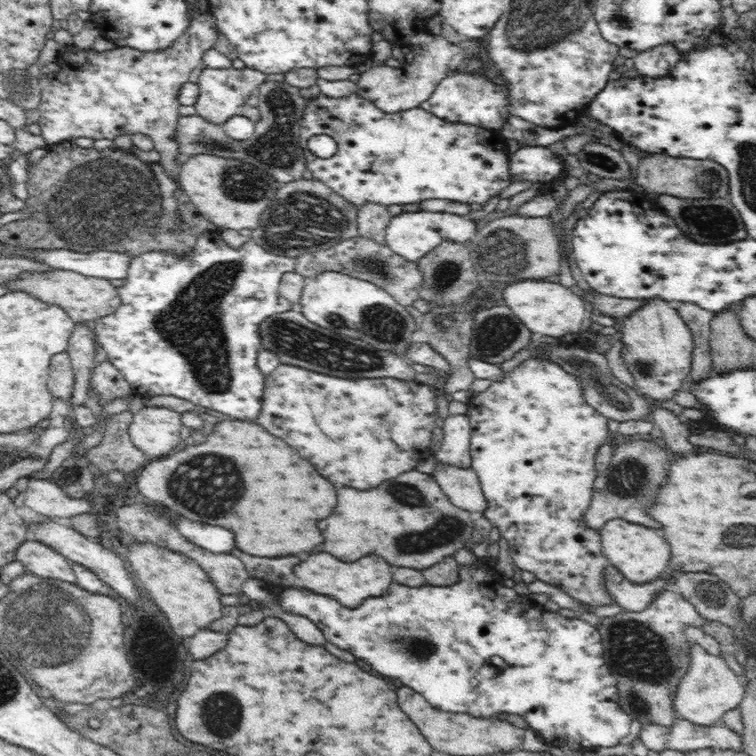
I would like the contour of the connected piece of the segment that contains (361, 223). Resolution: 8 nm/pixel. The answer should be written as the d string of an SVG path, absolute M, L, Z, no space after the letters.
M366 202L364 206L360 206L357 212L359 236L384 243L385 228L392 218L392 212L388 214L386 208L388 207L373 202Z

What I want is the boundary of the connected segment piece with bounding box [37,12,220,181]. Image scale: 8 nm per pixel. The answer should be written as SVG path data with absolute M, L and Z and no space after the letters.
M199 12L191 19L190 26L184 34L174 41L166 50L144 52L128 46L116 47L112 50L98 52L91 49L80 50L74 45L62 46L57 54L60 70L56 72L54 81L41 84L41 99L39 102L41 135L48 145L72 140L73 138L91 138L92 140L114 140L116 136L131 136L134 132L148 135L154 143L154 150L160 154L160 166L167 170L171 178L178 179L178 168L185 159L178 151L178 141L174 139L174 130L178 126L180 101L178 96L186 82L189 82L190 72L200 66L201 58L208 49L218 44L219 30L215 18L210 13Z

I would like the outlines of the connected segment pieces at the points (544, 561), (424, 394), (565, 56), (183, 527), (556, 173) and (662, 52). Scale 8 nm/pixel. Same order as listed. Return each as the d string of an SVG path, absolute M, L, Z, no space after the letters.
M530 358L524 360L522 366L516 366L505 377L499 381L494 381L486 390L479 393L474 393L470 397L468 404L470 405L470 414L466 414L470 418L471 438L470 438L470 454L472 466L476 471L477 480L480 481L480 490L484 493L485 516L491 524L498 528L499 533L508 540L510 544L510 556L516 565L518 572L528 571L534 572L535 577L542 582L550 582L550 584L560 584L562 591L570 596L574 596L576 600L582 600L582 604L586 606L604 606L604 604L614 604L614 599L611 597L610 591L606 587L606 570L611 565L608 558L604 556L600 542L600 536L596 532L596 528L587 526L583 521L584 513L590 506L592 498L592 488L594 486L594 478L596 478L596 451L602 445L606 445L608 438L608 419L606 419L600 411L591 407L584 398L584 387L586 381L583 382L580 377L568 373L568 371L560 368L554 362L548 362L545 358Z
M279 364L271 376L266 377L266 383L263 390L262 406L260 414L254 423L264 426L270 434L282 438L288 442L288 446L296 448L302 458L310 460L310 464L330 482L342 484L342 486L352 486L358 490L370 490L378 486L388 478L396 478L399 474L413 471L418 462L430 458L429 451L436 447L438 428L438 406L436 405L436 392L430 388L430 385L416 384L415 380L405 381L397 378L360 378L360 380L346 380L346 378L336 378L336 376L326 376L314 371L308 371L300 367L294 367L290 364Z
M592 15L578 32L568 34L548 48L516 50L506 36L508 20L510 16L502 16L496 22L486 44L488 60L500 70L500 78L508 82L504 84L508 91L508 113L545 129L557 130L576 123L578 114L582 114L610 82L612 71L616 70L614 60L618 56L618 45L604 39Z
M179 514L177 531L190 542L213 553L229 553L235 546L235 536L221 526L194 522Z
M520 146L516 152L509 156L509 162L511 162L511 178L514 178L515 182L528 180L528 182L540 182L547 185L550 182L562 179L565 175L563 158L550 151L548 147Z
M662 43L654 48L639 52L634 58L634 68L642 76L660 78L666 76L680 60L680 51L672 43Z

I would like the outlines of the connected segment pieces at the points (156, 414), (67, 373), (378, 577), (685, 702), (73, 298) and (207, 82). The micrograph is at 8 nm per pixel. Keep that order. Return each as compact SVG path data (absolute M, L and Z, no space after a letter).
M142 407L133 414L128 428L129 440L139 452L149 457L164 457L180 444L183 426L181 414L166 407Z
M68 352L56 354L52 357L49 370L48 388L52 396L69 402L74 388L75 378Z
M314 554L308 560L300 562L294 572L299 578L299 585L318 594L328 594L335 598L346 609L353 609L362 604L365 598L379 597L386 593L388 586L394 582L391 566L383 558L368 554L368 558L360 558L360 562L340 562L330 554Z
M698 643L689 646L688 674L678 684L673 694L673 704L679 718L689 720L697 725L712 726L721 723L722 716L736 708L744 696L744 685L721 656L710 654Z
M70 270L44 271L43 273L20 273L15 279L8 279L4 283L13 292L24 292L28 295L36 296L42 303L60 306L67 312L68 317L75 324L108 317L114 314L122 299L120 292L110 284L110 280L105 278L84 276Z
M234 67L225 69L205 68L197 83L199 95L196 104L194 104L196 114L208 122L222 125L231 116L240 114L241 107L247 99L253 98L256 89L266 82L266 77L264 72L248 67L242 69Z

